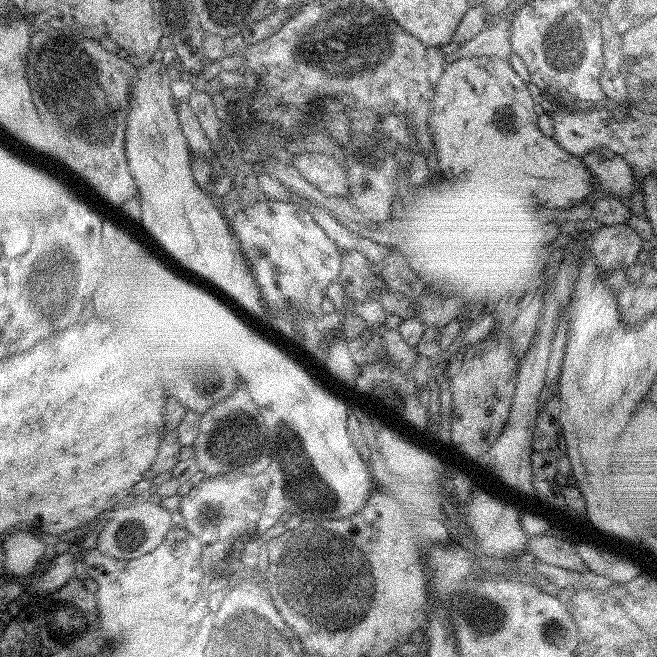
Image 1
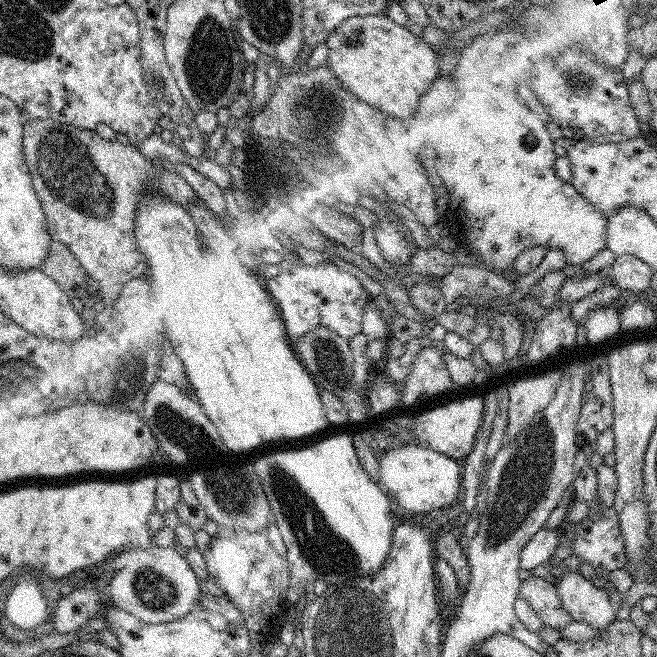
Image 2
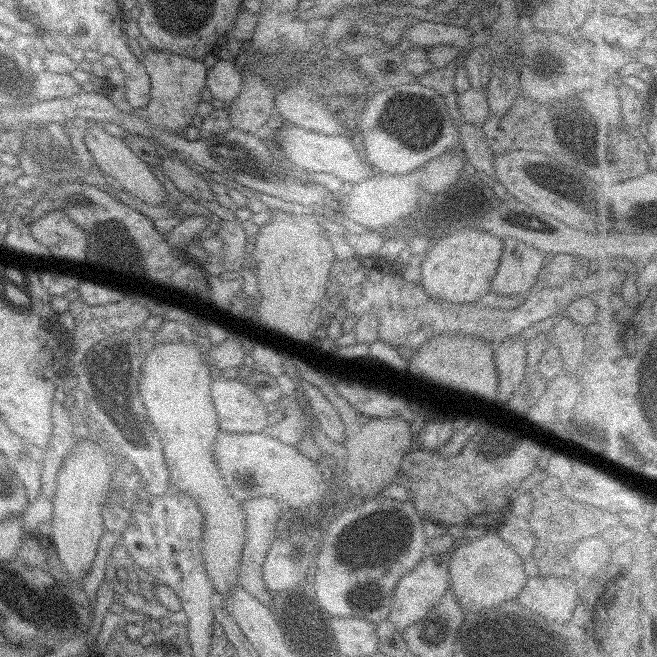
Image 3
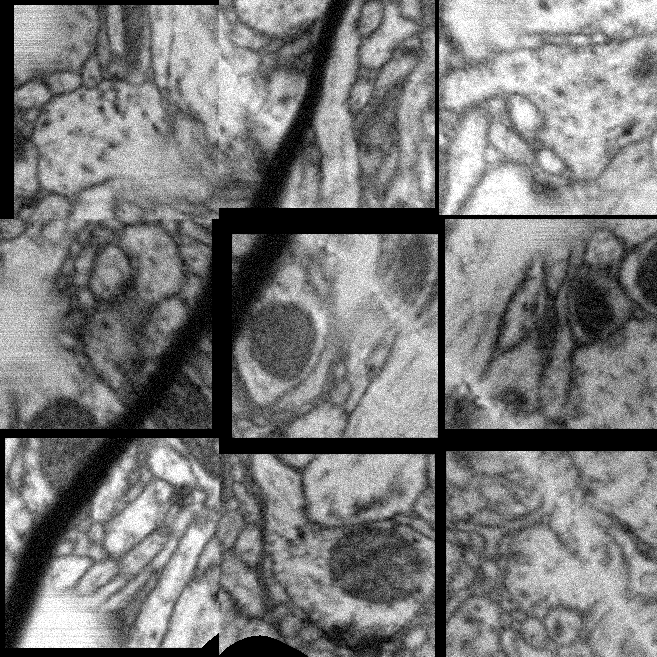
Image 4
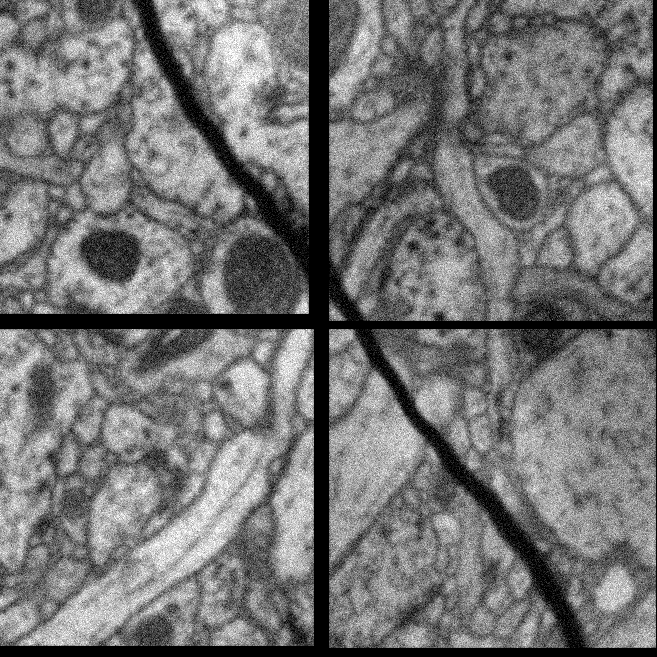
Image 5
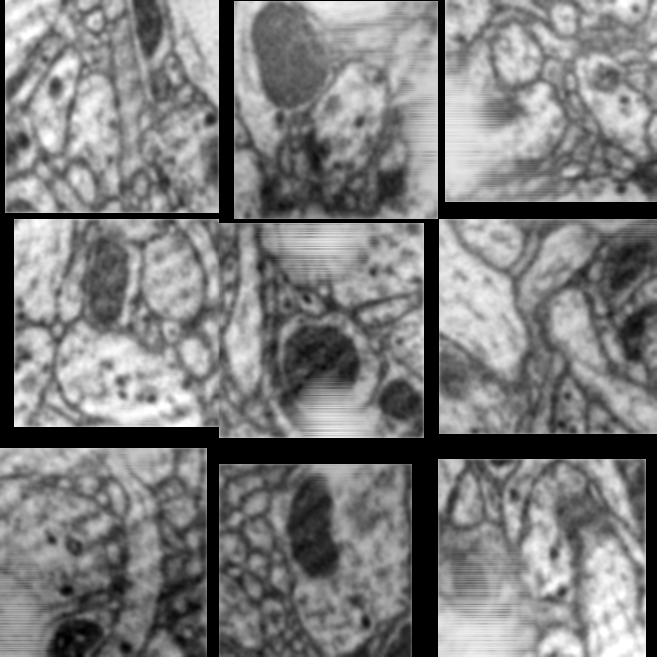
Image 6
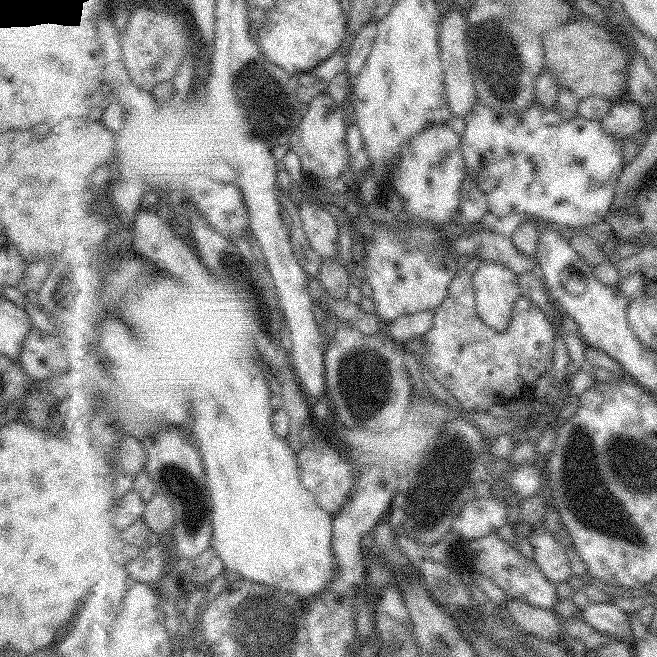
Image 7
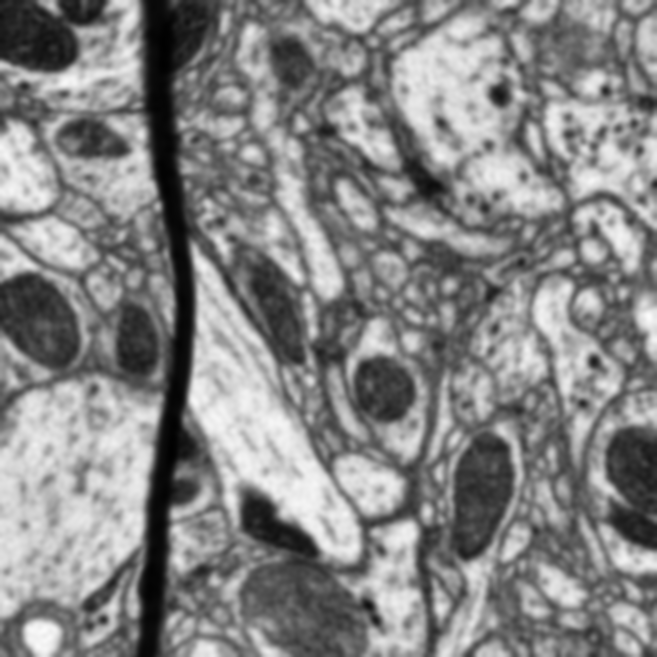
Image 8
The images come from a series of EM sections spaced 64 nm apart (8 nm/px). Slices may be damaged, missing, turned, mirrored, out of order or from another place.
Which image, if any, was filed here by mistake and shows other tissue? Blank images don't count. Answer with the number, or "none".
3

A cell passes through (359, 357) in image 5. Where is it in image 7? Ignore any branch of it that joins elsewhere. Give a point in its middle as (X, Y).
(333, 480)

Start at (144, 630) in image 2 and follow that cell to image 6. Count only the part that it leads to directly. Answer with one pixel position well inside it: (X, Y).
(95, 135)

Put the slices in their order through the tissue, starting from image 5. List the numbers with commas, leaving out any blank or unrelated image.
5, 6, 7, 4, 8, 2, 1

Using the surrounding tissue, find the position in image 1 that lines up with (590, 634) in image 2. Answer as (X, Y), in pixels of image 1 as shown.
(614, 586)

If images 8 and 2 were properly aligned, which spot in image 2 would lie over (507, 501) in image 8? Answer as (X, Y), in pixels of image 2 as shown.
(544, 499)

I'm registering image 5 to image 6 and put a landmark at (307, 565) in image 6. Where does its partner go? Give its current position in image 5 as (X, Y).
(39, 445)

